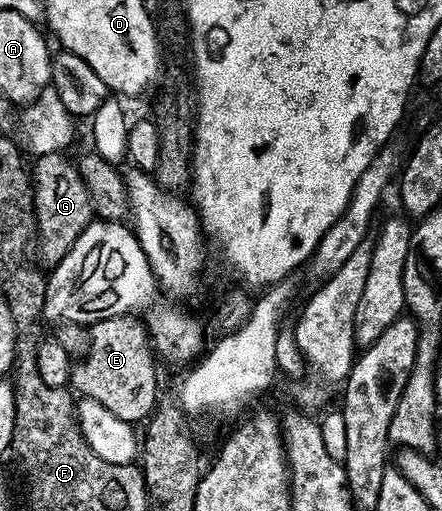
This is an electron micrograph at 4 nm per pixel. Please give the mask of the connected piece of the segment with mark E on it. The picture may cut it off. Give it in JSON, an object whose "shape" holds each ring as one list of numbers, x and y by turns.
{"shape":[[133,314,109,316,106,320,97,320,94,324,88,325,90,346,85,356,80,357,74,363,71,381,74,393,80,394,84,398,95,398,95,402,99,402,99,406,107,406,107,410,111,410,111,414,115,414,117,418,123,418,123,422,134,426,148,421,149,417,153,415,153,409,159,403,157,364,153,361,155,349,151,343,148,327,142,321,140,324,136,320,137,318]]}

